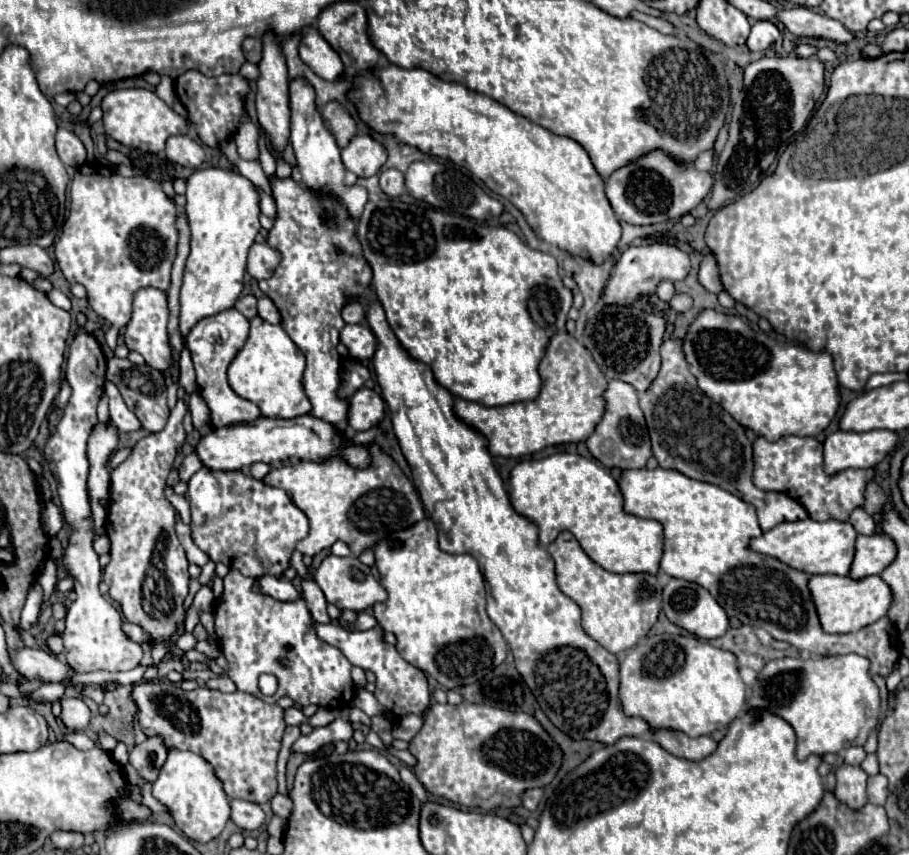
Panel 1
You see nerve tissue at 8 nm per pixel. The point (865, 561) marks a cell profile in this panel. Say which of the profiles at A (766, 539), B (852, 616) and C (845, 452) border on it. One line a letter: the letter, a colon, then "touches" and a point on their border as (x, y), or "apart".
A: touches (853, 554)
B: touches (862, 578)
C: apart

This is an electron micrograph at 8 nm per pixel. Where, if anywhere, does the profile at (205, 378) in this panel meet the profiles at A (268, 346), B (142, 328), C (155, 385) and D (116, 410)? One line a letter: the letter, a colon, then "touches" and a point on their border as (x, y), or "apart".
A: touches (227, 376)
B: apart
C: apart
D: apart

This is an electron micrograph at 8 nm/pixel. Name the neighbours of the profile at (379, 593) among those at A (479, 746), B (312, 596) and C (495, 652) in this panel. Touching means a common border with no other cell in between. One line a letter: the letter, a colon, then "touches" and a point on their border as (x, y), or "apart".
A: apart
B: touches (320, 589)
C: touches (384, 590)

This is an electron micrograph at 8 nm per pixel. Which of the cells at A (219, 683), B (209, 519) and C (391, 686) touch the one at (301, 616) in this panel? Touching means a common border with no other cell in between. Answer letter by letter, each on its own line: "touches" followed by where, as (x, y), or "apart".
A: touches (232, 680)
B: touches (242, 573)
C: touches (331, 644)

